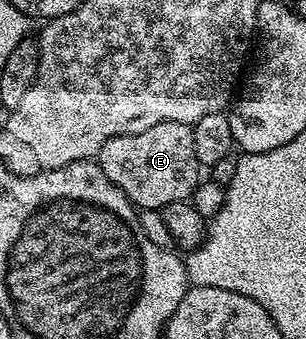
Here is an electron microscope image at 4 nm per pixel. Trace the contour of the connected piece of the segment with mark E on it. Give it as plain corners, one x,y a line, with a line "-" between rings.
164,121
160,125
152,125
152,129
144,129
144,133
112,137
98,150
96,161
104,177
115,183
128,196
135,208
147,211
158,211
173,203
189,200
200,182
200,168
196,161
196,153
192,149
192,126
180,121

